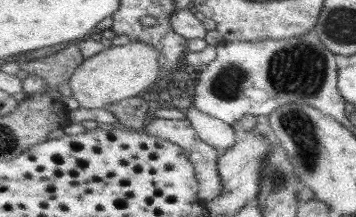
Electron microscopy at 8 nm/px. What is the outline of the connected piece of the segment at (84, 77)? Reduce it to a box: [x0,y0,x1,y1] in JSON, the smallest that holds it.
[70,41,163,109]

